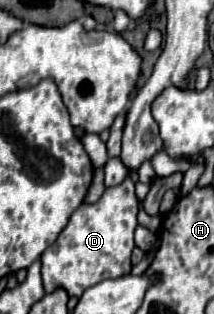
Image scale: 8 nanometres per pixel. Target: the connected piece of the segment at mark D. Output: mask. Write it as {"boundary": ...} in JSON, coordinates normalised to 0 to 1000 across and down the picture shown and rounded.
{"boundary":[[[612,570],[491,602],[453,646],[388,646],[369,666],[350,666],[266,768],[192,812],[210,933],[304,920],[313,939],[369,946],[407,914],[453,908],[472,889],[537,889],[603,869],[603,818],[631,787],[621,736],[640,723],[640,672],[650,634],[631,621],[631,576]]]}

